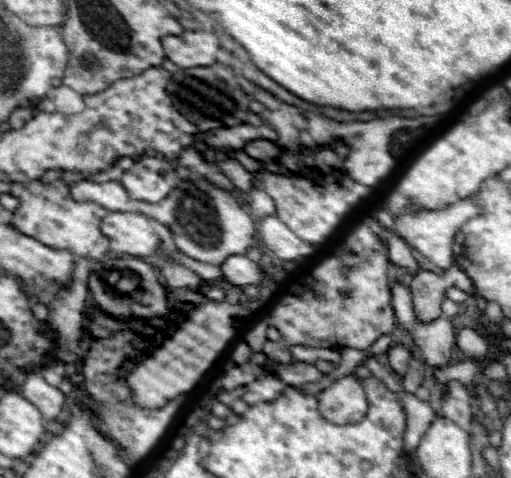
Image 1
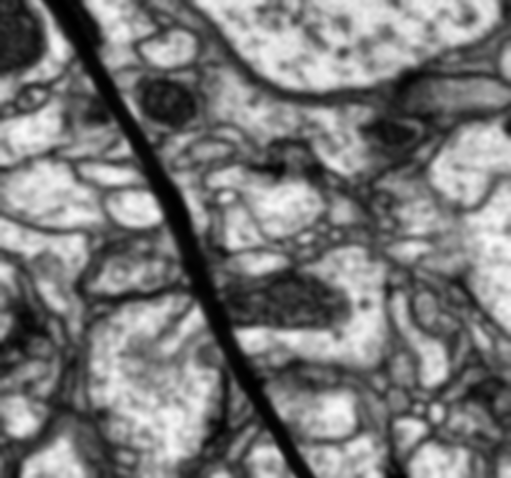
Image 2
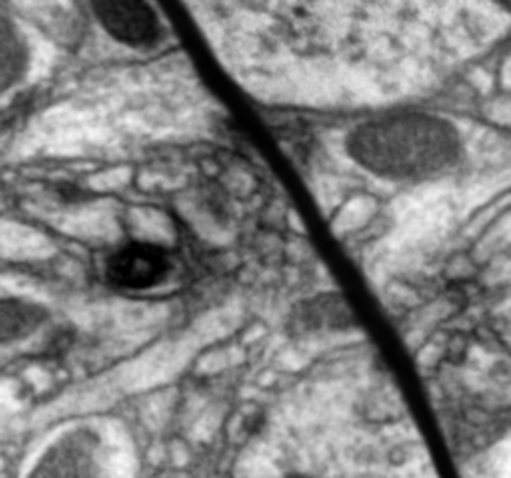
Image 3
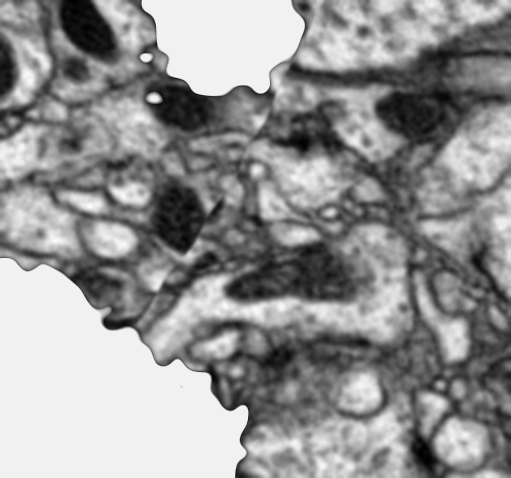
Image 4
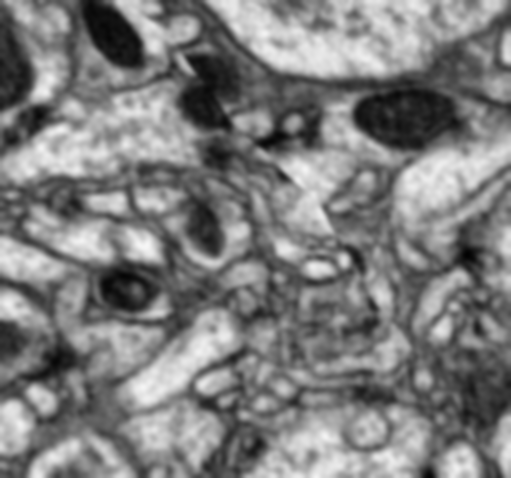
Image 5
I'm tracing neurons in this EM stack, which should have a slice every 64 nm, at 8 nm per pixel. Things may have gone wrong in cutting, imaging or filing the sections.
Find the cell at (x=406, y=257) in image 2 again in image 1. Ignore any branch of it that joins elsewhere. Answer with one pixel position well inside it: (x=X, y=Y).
(x=432, y=233)

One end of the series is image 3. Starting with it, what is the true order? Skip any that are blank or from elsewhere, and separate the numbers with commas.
3, 5, 1, 4, 2

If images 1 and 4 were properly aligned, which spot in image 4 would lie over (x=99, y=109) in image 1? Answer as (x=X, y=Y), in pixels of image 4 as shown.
(x=84, y=119)

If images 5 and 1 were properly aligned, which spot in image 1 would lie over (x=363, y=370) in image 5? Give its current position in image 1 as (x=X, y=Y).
(x=339, y=343)

